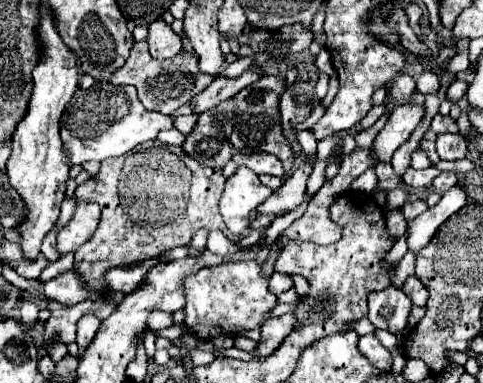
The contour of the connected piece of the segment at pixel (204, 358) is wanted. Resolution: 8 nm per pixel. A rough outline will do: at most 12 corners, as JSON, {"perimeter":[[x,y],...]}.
{"perimeter":[[195,348],[190,353],[194,366],[211,363],[215,356]]}

